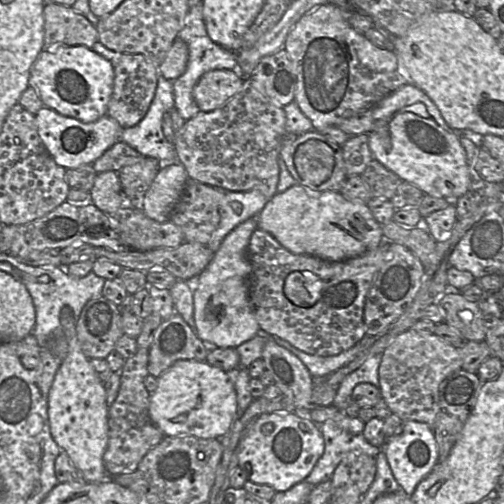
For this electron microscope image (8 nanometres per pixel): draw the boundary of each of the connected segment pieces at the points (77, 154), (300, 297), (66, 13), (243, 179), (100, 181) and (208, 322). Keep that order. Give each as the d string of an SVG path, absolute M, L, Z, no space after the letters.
M44 106L35 114L35 122L39 137L47 152L57 165L65 169L92 164L107 149L120 141L120 136L124 129L107 114L94 122L83 123L75 118L63 116Z
M308 271L291 272L285 279L283 291L290 302L302 308L313 306L321 297L323 283Z
M51 3L44 5L44 49L56 46L91 48L98 39L97 28L72 7Z
M244 77L241 89L223 106L210 112L199 111L196 116L185 121L184 126L175 133L174 146L177 152L178 161L184 166L190 179L212 186L213 188L223 188L229 191L248 191L258 190L264 194L269 200L277 193L277 184L279 181L279 152L287 133L285 130L286 115L283 107L271 102L263 93L261 93L254 85L253 80Z
M115 171L97 173L89 194L92 203L105 214L111 214L129 203Z
M258 215L247 219L226 235L209 265L189 281L192 283L195 333L219 348L237 348L260 332L250 299L251 264L248 245L257 229Z

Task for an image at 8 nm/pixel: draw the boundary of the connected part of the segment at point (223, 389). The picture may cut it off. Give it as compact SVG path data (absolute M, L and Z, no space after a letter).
M178 360L158 377L156 390L150 394L149 414L165 436L195 436L203 439L221 439L238 416L236 390L231 375L206 361Z

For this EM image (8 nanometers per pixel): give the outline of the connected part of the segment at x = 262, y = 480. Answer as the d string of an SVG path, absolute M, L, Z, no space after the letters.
M295 412L271 413L262 415L242 440L238 452L238 466L246 471L248 480L253 483L269 485L276 492L284 492L307 478L323 452L324 439L315 422Z

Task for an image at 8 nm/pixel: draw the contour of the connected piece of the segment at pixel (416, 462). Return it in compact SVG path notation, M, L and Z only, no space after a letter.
M412 420L403 421L400 433L387 438L381 447L381 451L385 453L392 474L400 489L408 496L413 494L419 482L439 462L438 447L432 429L425 423Z

